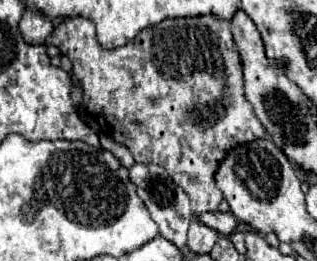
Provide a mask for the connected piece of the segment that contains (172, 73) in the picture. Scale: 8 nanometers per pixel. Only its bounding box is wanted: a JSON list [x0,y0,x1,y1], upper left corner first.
[45,16,265,216]

